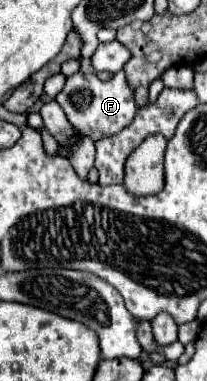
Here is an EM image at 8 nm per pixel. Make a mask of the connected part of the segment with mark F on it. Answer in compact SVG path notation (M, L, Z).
M118 71L110 81L100 81L94 73L74 73L66 79L64 89L56 97L58 105L64 109L68 121L82 131L82 135L90 135L94 141L104 135L114 135L122 131L136 115L138 105L134 99L134 91L126 79L124 71Z

